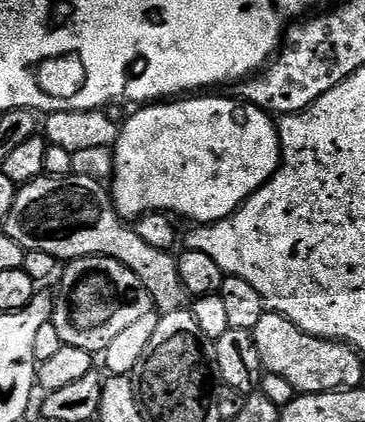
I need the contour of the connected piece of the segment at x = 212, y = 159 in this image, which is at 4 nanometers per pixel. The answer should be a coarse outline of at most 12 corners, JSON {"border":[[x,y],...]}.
{"border":[[191,95],[122,122],[124,219],[239,210],[278,171],[272,114]]}

